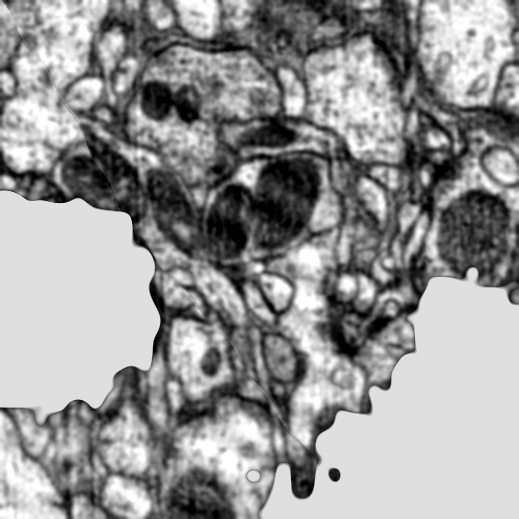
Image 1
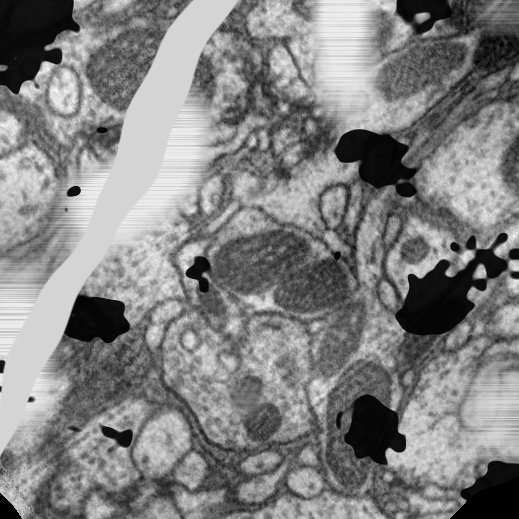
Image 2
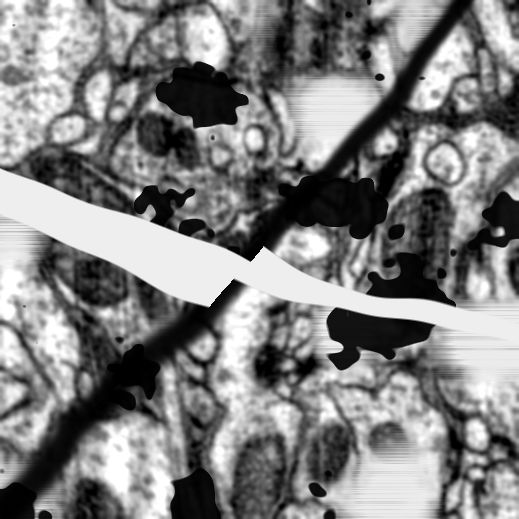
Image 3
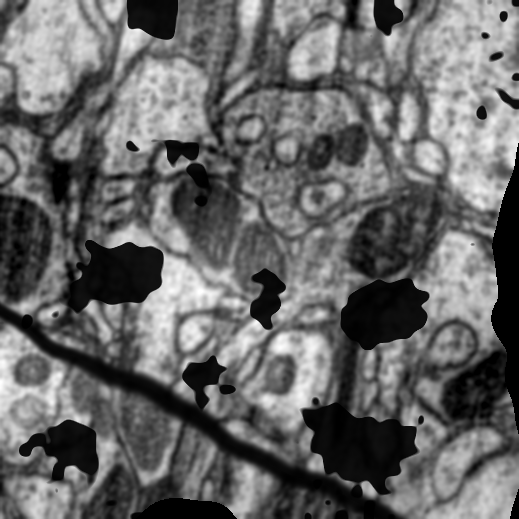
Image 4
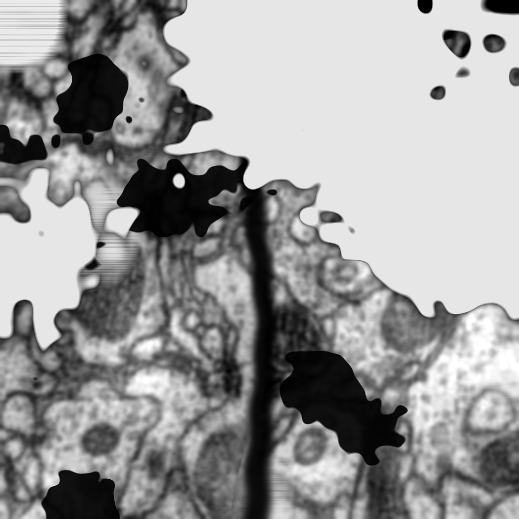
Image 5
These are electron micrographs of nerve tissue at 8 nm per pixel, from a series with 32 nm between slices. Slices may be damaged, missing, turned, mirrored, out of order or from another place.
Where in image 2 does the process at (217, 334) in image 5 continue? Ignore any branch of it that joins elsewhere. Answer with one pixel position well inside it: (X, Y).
(280, 140)

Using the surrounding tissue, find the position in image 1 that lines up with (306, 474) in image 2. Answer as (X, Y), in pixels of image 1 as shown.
(87, 100)

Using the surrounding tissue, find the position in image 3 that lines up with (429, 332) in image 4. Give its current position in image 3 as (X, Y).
(27, 336)

